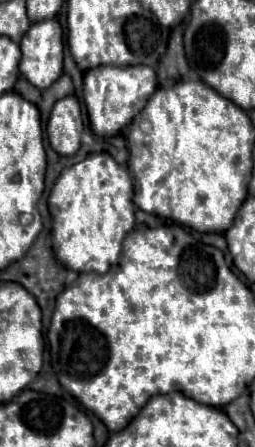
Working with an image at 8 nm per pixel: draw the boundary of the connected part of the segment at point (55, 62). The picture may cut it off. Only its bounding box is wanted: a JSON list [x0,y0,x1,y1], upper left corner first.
[21,18,63,88]

